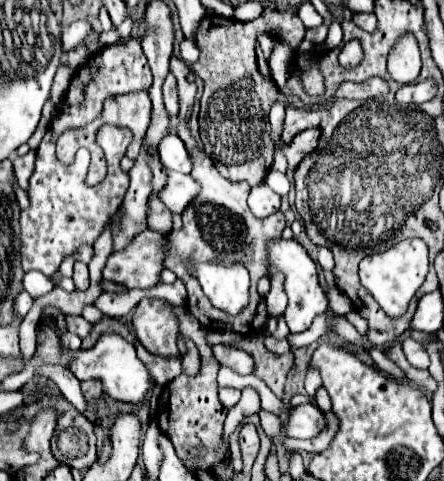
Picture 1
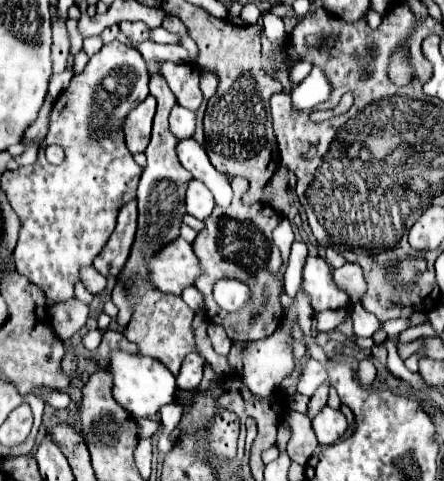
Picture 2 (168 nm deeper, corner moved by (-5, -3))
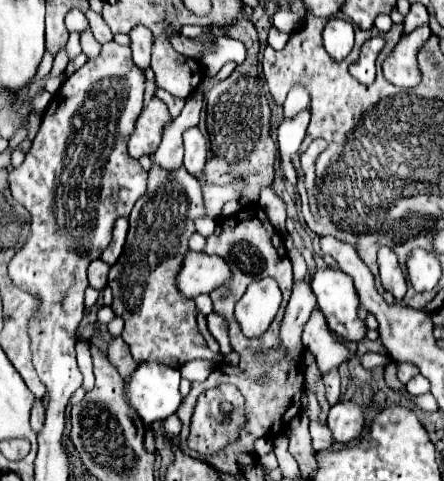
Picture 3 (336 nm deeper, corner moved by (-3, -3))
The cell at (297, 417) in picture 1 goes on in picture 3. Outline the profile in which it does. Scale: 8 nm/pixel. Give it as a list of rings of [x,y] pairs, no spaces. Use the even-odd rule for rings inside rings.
[[[339,401],[337,405],[331,407],[327,425],[337,443],[349,443],[349,441],[357,439],[365,429],[363,409],[353,401],[347,401],[347,403]]]

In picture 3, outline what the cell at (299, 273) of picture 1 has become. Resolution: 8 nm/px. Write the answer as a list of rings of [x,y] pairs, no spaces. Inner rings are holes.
[[[329,267],[317,269],[311,289],[333,333],[345,341],[361,341],[365,337],[367,327],[359,317],[359,297],[349,275]]]

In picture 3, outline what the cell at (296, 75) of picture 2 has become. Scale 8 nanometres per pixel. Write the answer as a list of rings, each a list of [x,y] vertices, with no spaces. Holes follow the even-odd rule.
[[[295,85],[291,89],[291,93],[287,95],[285,105],[283,105],[283,119],[293,119],[295,115],[299,115],[301,111],[305,111],[307,107],[309,107],[307,89],[303,85]]]

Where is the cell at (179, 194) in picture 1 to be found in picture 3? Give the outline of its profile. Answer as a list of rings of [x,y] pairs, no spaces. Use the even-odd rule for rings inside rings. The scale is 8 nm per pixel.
[[[237,179],[233,181],[231,185],[225,185],[225,187],[211,187],[211,185],[203,185],[203,197],[205,197],[205,209],[207,209],[207,217],[215,219],[221,215],[221,207],[235,199],[239,201],[241,197],[241,191],[243,191],[243,179]]]

